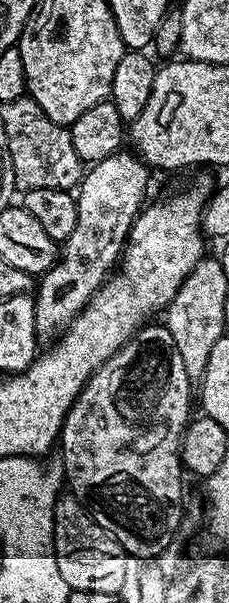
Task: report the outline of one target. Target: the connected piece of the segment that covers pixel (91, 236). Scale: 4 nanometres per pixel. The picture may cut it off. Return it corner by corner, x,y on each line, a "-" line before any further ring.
129,150
111,154
111,158
103,158
82,175
75,192
75,230
71,230
71,238
63,241
57,263
45,271
35,288
35,330
38,341
56,341
69,323
81,315
90,298
114,271
125,251
125,241
129,238
133,219
146,203
149,175
149,165

